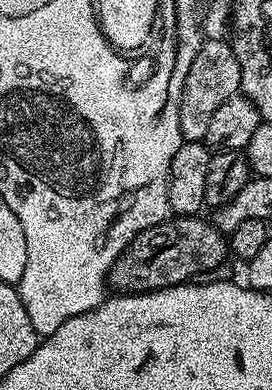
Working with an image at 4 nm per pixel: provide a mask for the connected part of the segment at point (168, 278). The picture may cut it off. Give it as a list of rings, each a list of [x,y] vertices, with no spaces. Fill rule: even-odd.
[[[195,215],[169,217],[163,223],[156,223],[139,231],[126,245],[125,251],[108,270],[107,286],[116,293],[139,293],[173,287],[179,283],[204,277],[207,271],[220,267],[224,258],[229,258],[230,243],[225,232],[217,229],[215,222]]]

